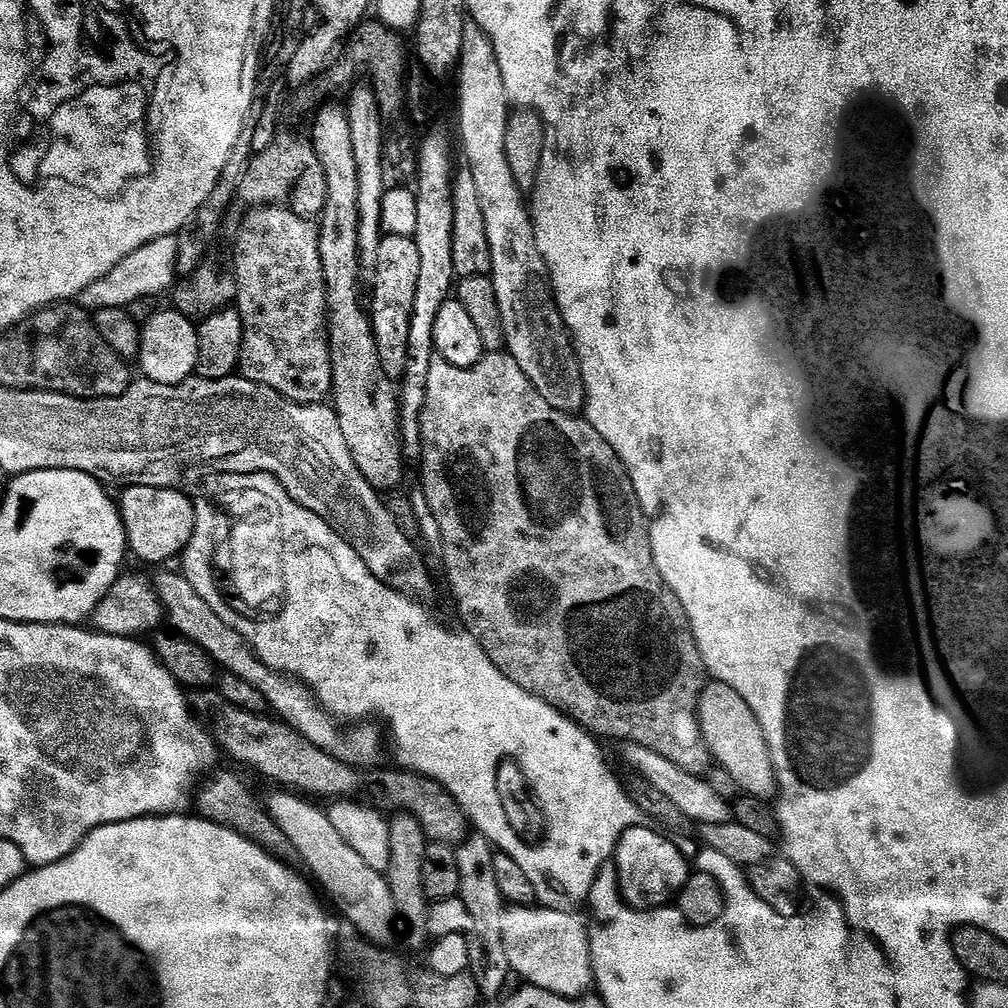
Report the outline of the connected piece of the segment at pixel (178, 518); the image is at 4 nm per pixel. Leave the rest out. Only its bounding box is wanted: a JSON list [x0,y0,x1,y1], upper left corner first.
[118,484,198,564]

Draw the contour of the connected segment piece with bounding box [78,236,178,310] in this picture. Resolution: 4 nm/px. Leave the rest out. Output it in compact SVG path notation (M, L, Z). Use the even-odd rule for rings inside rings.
M163 236L122 258L114 270L105 273L90 286L80 291L78 304L81 309L99 310L102 308L127 309L132 302L140 299L151 301L154 296L160 296L164 291L171 289L177 283L176 252L178 253L178 240L176 236Z

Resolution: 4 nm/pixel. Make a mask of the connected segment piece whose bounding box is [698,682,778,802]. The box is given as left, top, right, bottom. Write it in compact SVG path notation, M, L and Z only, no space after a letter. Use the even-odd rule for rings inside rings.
M719 682L703 685L698 705L700 733L712 754L713 761L728 771L728 776L741 789L741 793L757 796L768 802L777 795L776 768L766 738L746 702L734 690Z

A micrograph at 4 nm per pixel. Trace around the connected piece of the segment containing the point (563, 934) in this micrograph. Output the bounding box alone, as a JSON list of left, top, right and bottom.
[502,906,594,998]

